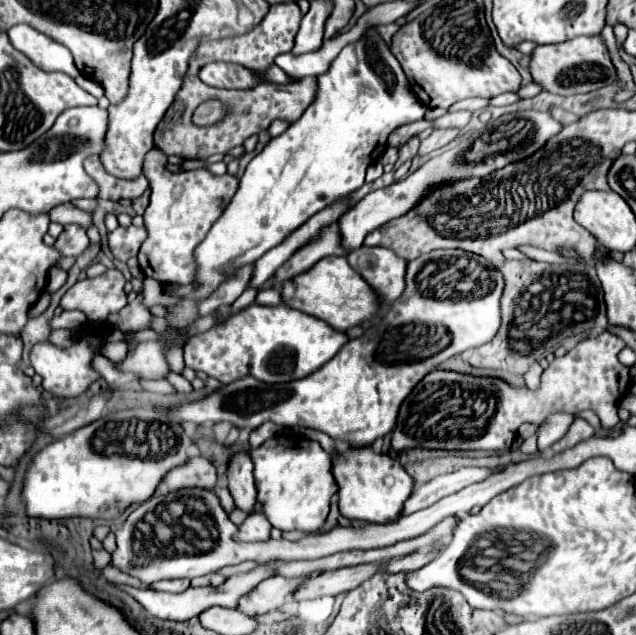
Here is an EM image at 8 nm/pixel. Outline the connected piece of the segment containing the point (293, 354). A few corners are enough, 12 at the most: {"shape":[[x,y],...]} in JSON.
{"shape":[[285,304],[193,336],[185,364],[223,384],[291,382],[349,338]]}

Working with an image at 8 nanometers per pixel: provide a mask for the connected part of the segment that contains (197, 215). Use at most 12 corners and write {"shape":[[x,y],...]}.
{"shape":[[147,152],[139,266],[191,284],[193,250],[237,192],[231,174],[173,174]]}

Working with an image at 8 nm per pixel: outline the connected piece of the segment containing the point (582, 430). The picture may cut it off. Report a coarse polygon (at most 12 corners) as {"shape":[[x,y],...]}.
{"shape":[[575,418],[551,452],[573,448],[595,434],[585,420]]}

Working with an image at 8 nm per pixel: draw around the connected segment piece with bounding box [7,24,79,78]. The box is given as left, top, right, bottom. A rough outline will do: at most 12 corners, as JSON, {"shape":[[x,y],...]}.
{"shape":[[25,24],[9,34],[13,48],[45,72],[79,74],[71,52]]}

